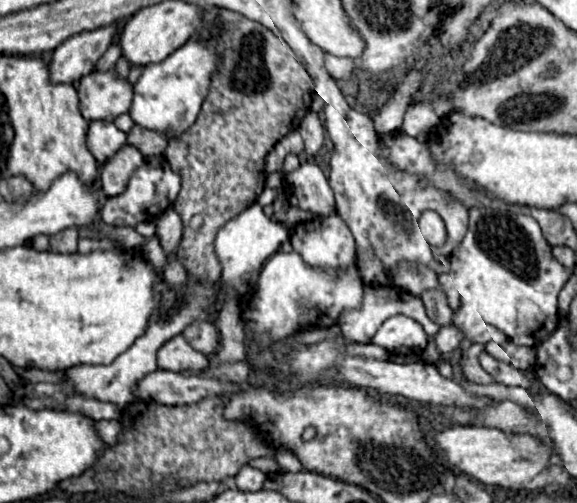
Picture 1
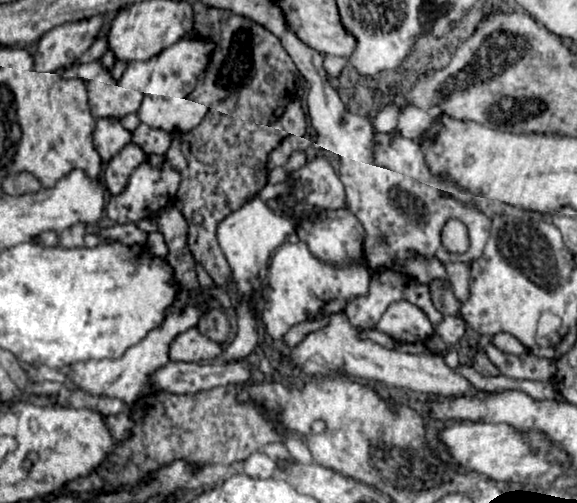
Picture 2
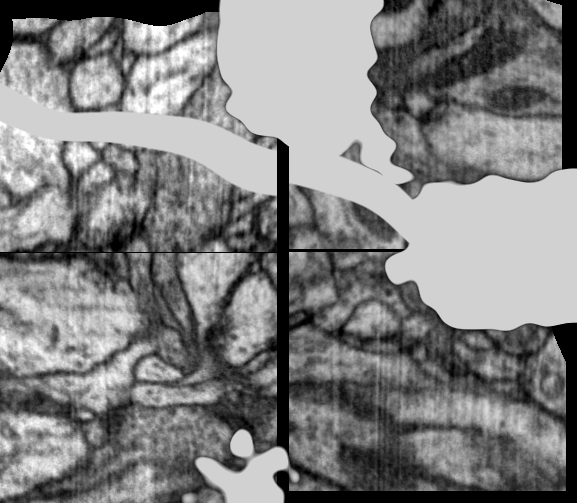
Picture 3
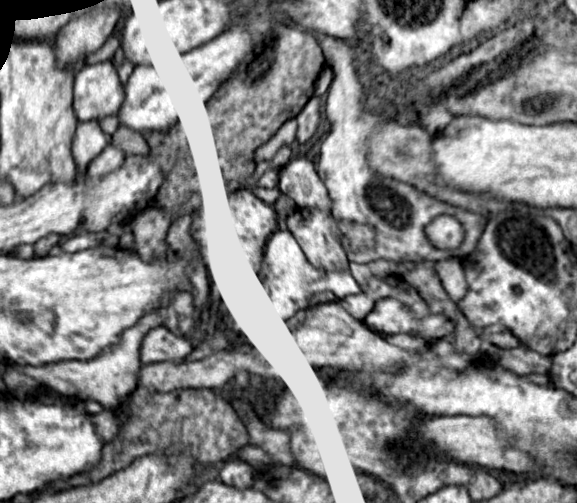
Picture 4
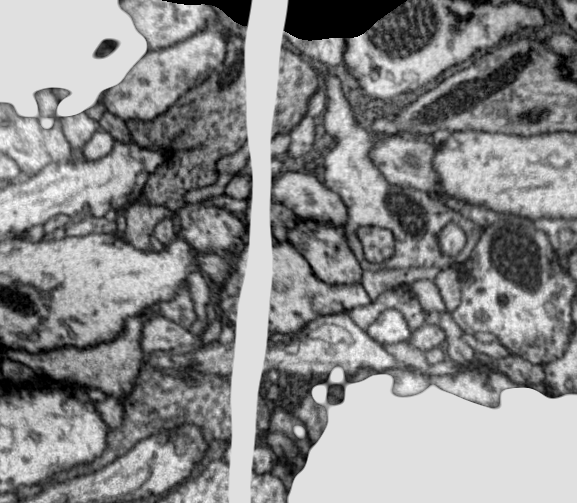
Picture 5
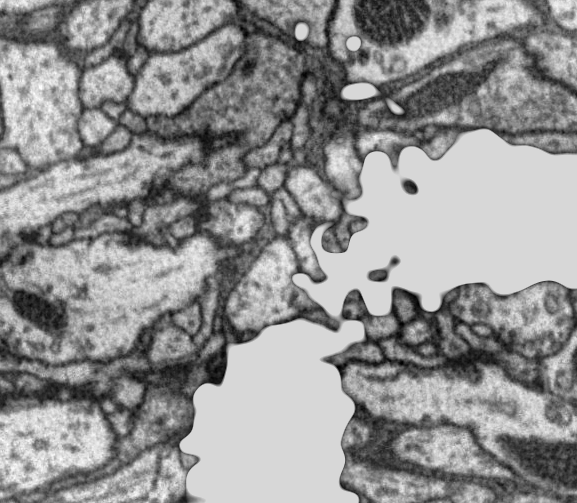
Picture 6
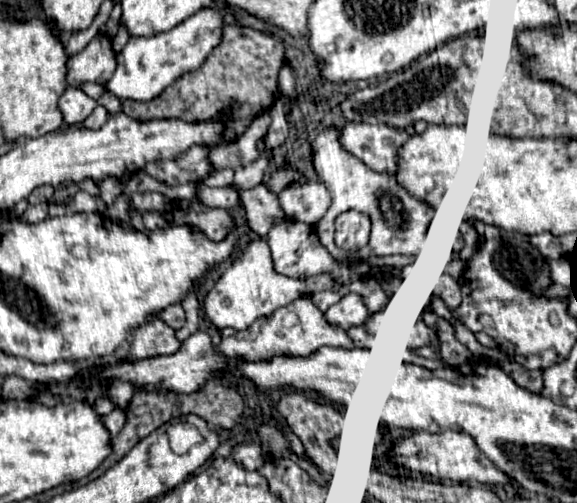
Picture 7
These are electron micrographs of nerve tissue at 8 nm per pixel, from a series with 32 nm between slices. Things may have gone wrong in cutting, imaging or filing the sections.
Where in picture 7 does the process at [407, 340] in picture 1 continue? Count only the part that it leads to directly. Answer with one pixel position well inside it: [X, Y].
[351, 311]

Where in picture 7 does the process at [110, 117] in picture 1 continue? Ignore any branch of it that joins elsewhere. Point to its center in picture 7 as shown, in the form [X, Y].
[98, 63]

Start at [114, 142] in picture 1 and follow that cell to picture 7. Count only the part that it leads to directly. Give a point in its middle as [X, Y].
[75, 105]

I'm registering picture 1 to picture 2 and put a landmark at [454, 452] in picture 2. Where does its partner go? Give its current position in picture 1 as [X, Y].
[443, 455]

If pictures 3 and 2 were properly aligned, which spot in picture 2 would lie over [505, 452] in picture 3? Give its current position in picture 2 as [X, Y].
[539, 444]

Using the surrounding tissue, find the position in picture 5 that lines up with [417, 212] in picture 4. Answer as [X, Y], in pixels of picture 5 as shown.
[431, 217]

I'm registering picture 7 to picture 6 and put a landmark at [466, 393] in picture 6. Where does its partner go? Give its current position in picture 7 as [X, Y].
[471, 400]

